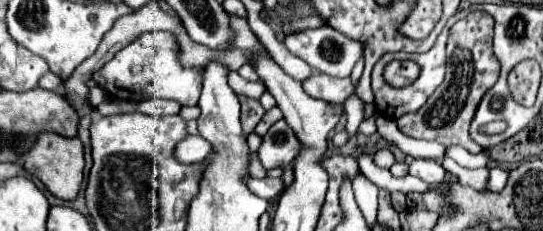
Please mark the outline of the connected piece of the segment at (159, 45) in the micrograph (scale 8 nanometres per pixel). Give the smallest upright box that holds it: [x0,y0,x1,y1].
[92,32,200,106]

